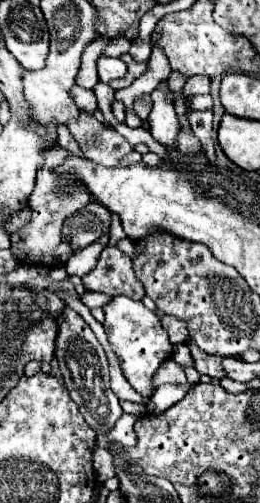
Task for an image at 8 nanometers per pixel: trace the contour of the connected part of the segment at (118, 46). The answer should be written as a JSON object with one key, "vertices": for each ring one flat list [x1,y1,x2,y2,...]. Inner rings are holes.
{"vertices":[[118,37,118,39,112,39,112,41,110,41,110,45,106,47,104,55,106,55,106,57,120,57,120,55,124,55,128,49,130,49,130,41,128,41,126,37]]}

